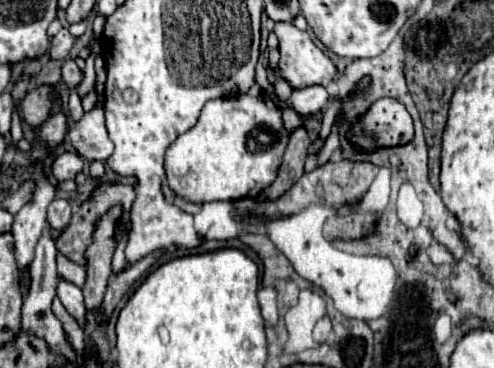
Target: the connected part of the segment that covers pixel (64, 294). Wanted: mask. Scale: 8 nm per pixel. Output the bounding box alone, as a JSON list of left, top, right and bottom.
[58,277,84,327]

